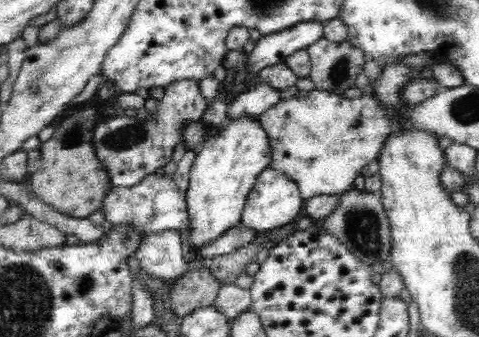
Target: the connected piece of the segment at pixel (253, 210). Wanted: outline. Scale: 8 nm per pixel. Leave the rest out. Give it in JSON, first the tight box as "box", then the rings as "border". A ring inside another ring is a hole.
{"box":[241,167,304,233],"border":[[[265,167],[258,175],[257,181],[250,190],[241,215],[242,225],[254,229],[257,233],[269,232],[285,226],[304,215],[304,200],[294,180],[282,172]]]}

